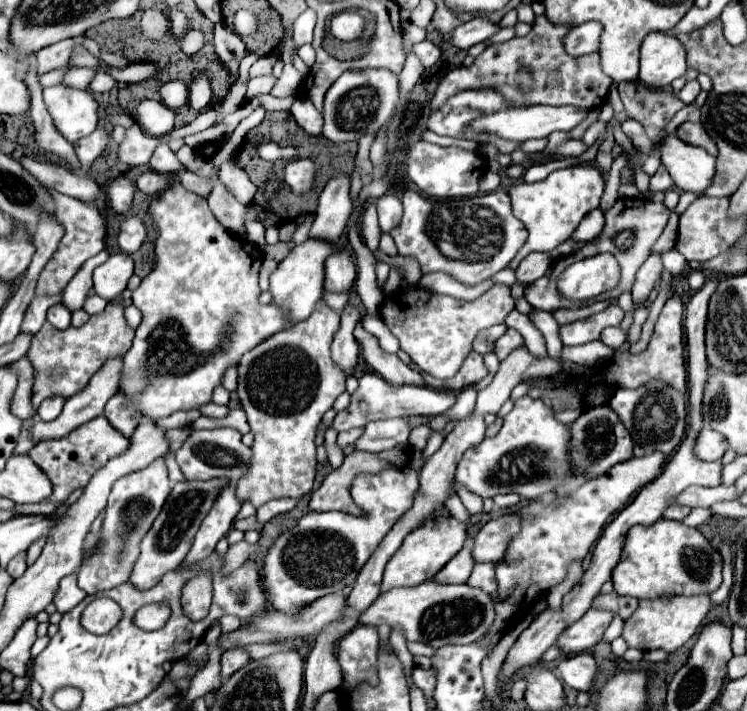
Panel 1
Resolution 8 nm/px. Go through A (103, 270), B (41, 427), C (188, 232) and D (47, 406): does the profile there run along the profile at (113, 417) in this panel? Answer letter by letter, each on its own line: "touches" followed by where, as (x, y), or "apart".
A: apart
B: touches (106, 402)
C: touches (129, 406)
D: apart

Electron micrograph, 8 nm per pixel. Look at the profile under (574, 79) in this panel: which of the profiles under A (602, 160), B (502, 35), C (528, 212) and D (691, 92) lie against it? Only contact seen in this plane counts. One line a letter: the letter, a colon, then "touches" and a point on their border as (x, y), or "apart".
A: apart
B: touches (501, 42)
C: apart
D: apart

